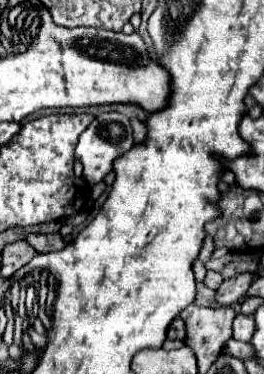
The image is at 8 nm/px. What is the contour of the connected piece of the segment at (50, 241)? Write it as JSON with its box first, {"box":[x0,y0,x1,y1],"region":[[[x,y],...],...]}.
{"box":[26,234,66,252],"region":[[[30,234],[26,238],[28,244],[32,244],[38,252],[50,252],[50,250],[62,250],[66,244],[60,234]]]}

